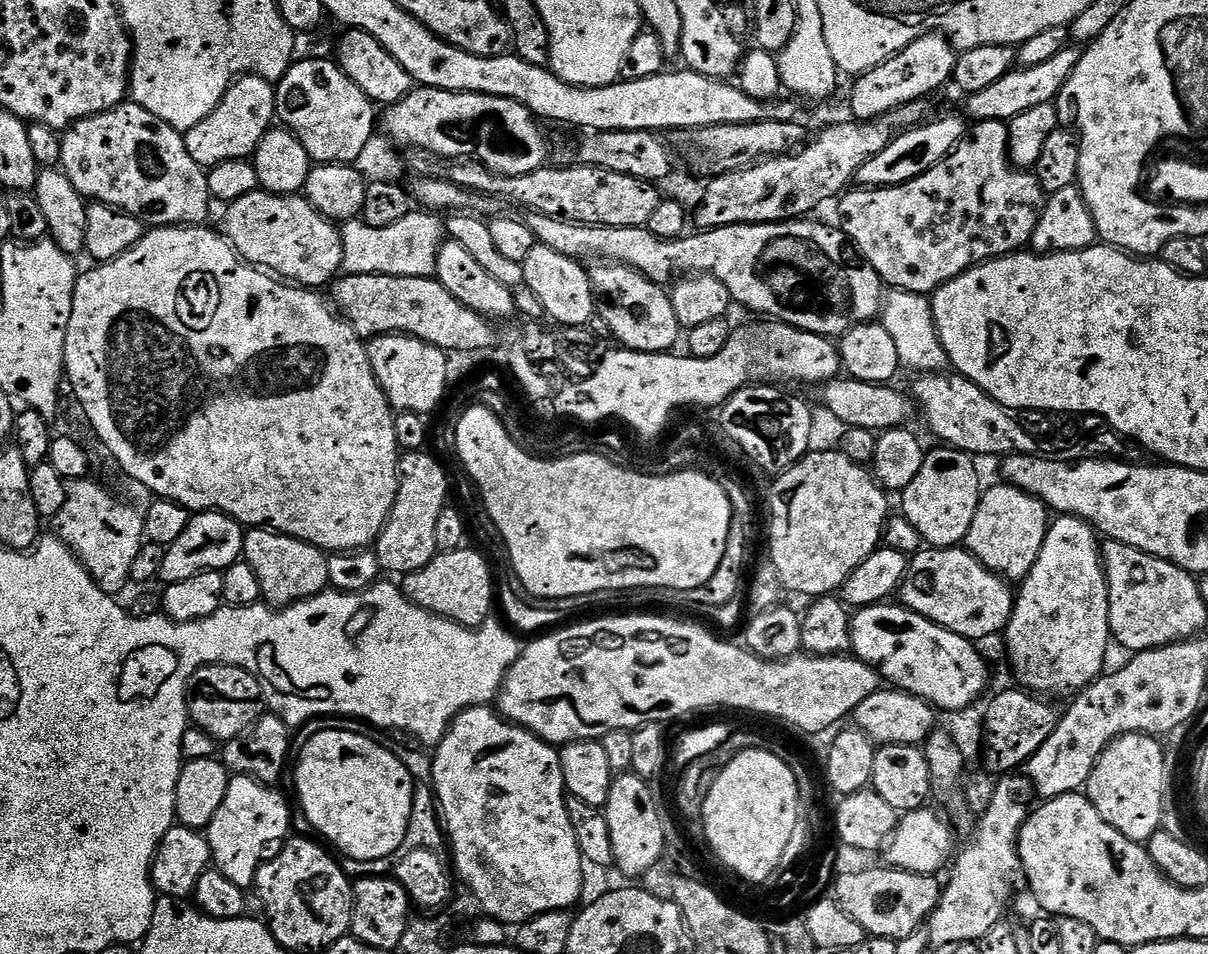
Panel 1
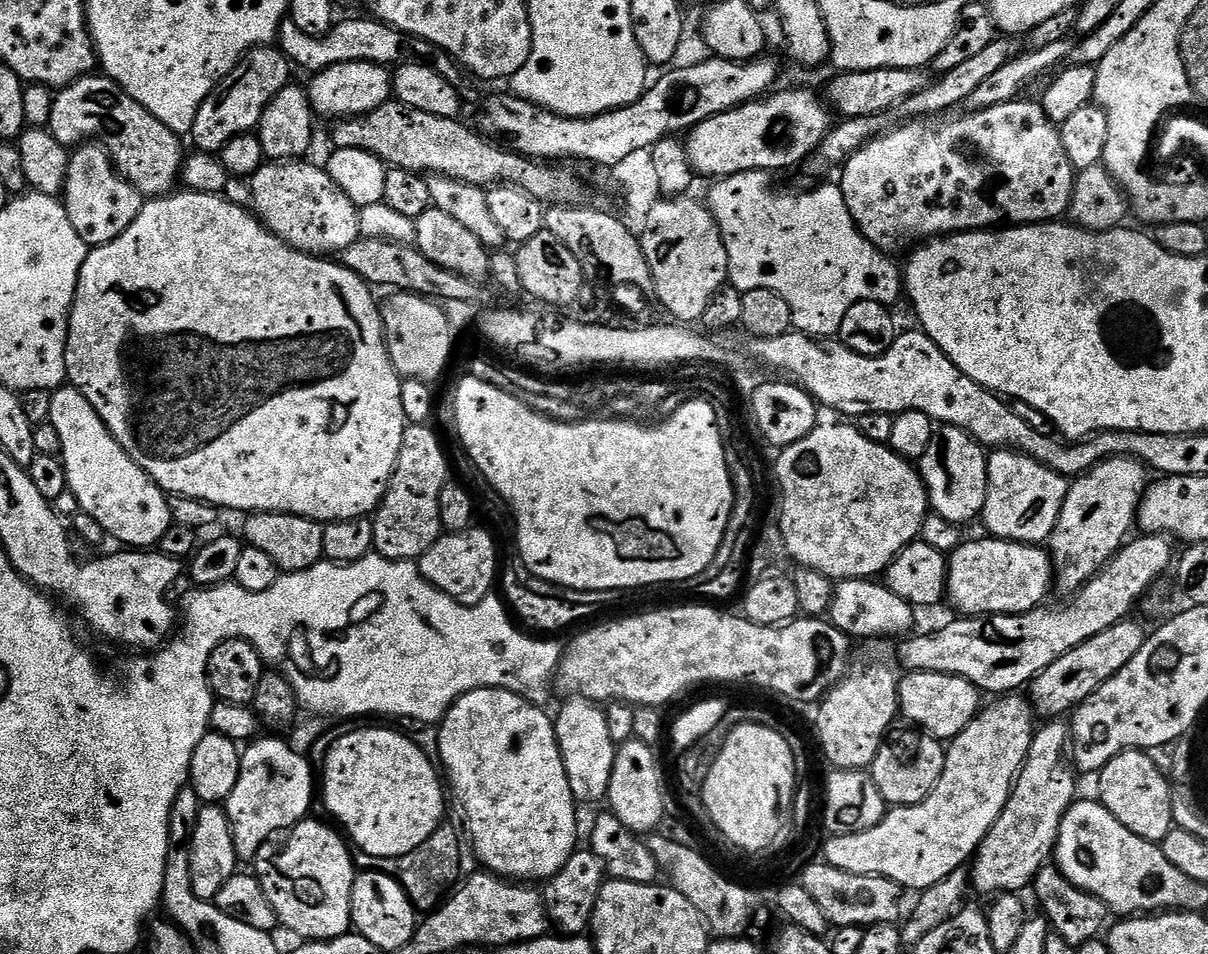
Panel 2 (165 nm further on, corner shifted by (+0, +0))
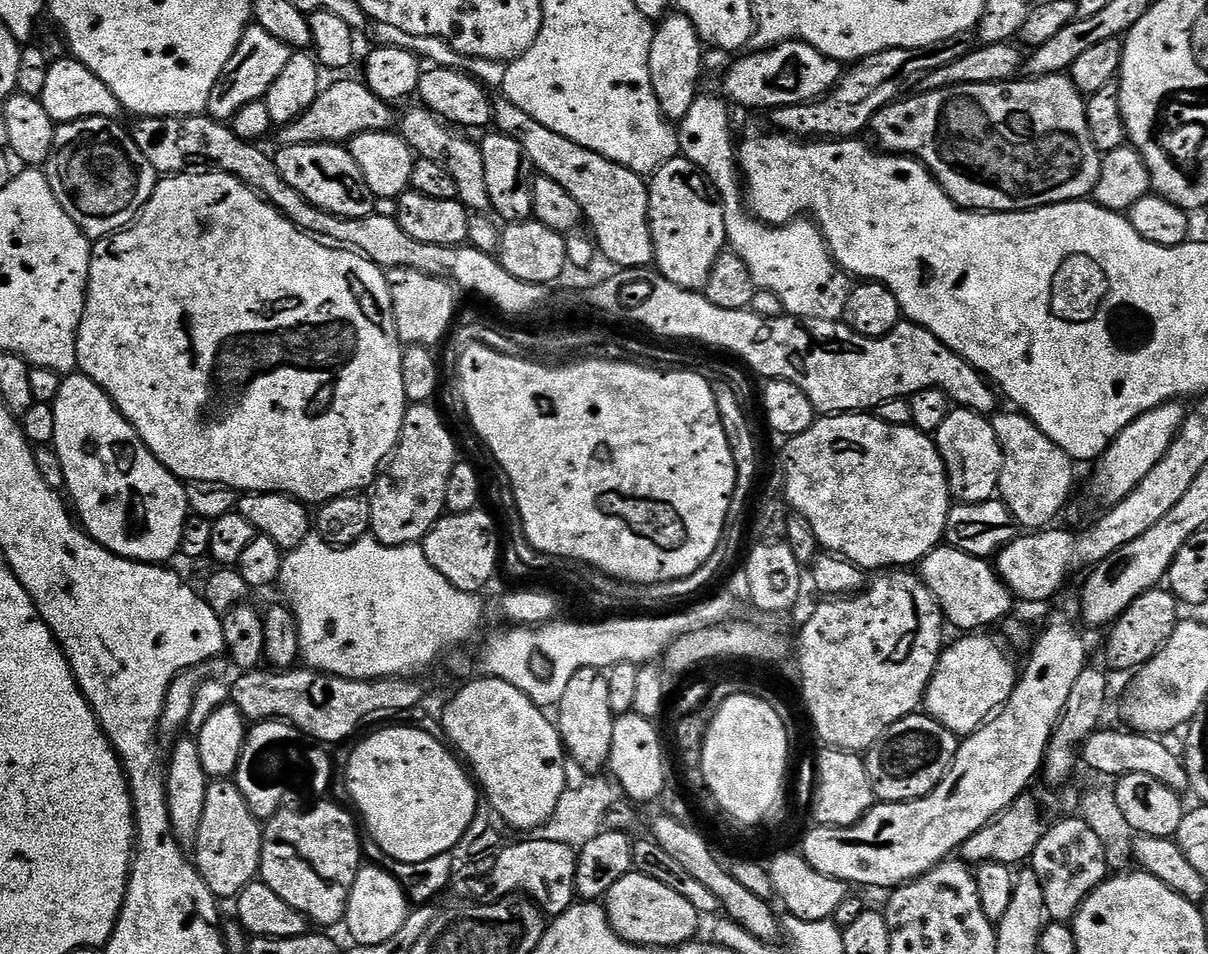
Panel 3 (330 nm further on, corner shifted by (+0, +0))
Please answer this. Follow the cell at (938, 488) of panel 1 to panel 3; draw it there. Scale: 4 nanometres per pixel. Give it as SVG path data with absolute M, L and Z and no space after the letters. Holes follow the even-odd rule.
M953 407L946 422L938 426L934 439L948 475L953 501L981 504L997 495L1004 455L1000 449L998 434L994 434L994 426L987 415L972 412L969 408Z

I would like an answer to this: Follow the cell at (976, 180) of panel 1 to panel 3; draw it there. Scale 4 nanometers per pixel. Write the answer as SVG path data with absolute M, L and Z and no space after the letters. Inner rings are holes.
M1071 75L1013 78L1003 84L959 84L949 88L939 88L933 92L921 91L919 95L909 95L878 110L878 114L874 114L872 119L870 132L876 135L877 142L881 144L877 145L885 153L903 154L919 160L958 208L966 208L973 212L1028 212L1031 208L1082 200L1095 193L1102 154L1090 138L1090 126L1086 122L1086 100L1074 86Z

